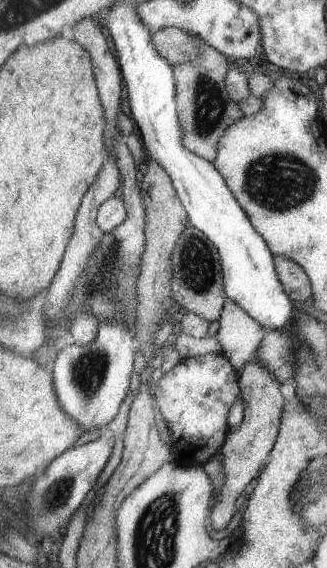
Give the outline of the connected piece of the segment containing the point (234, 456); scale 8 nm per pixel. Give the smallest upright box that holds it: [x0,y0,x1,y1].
[210,358,285,531]

